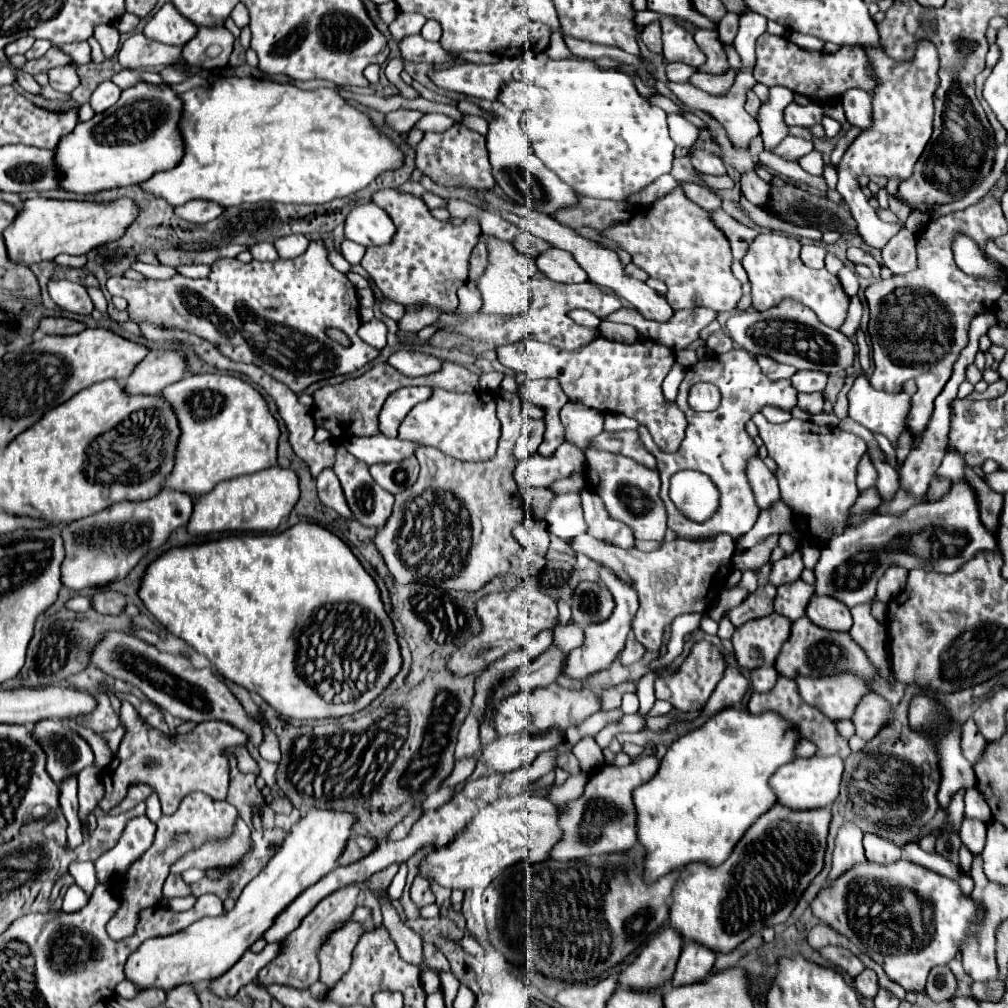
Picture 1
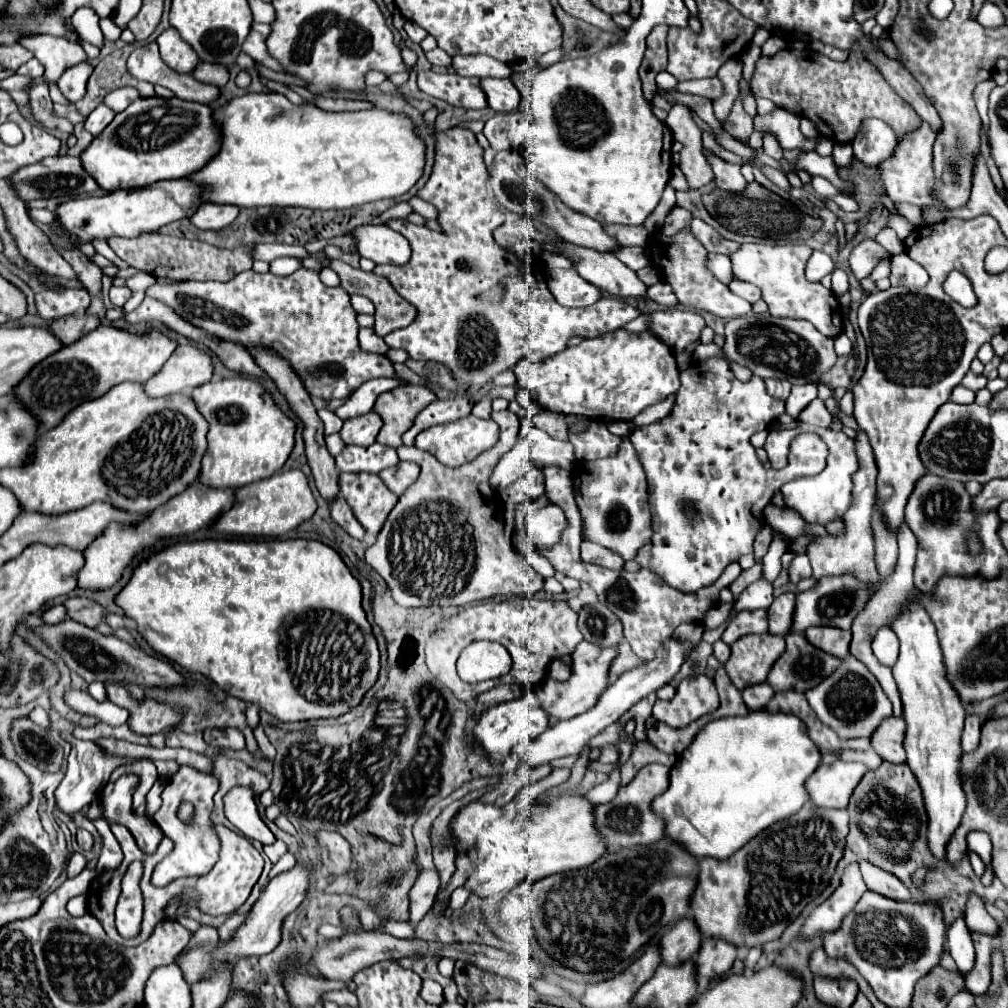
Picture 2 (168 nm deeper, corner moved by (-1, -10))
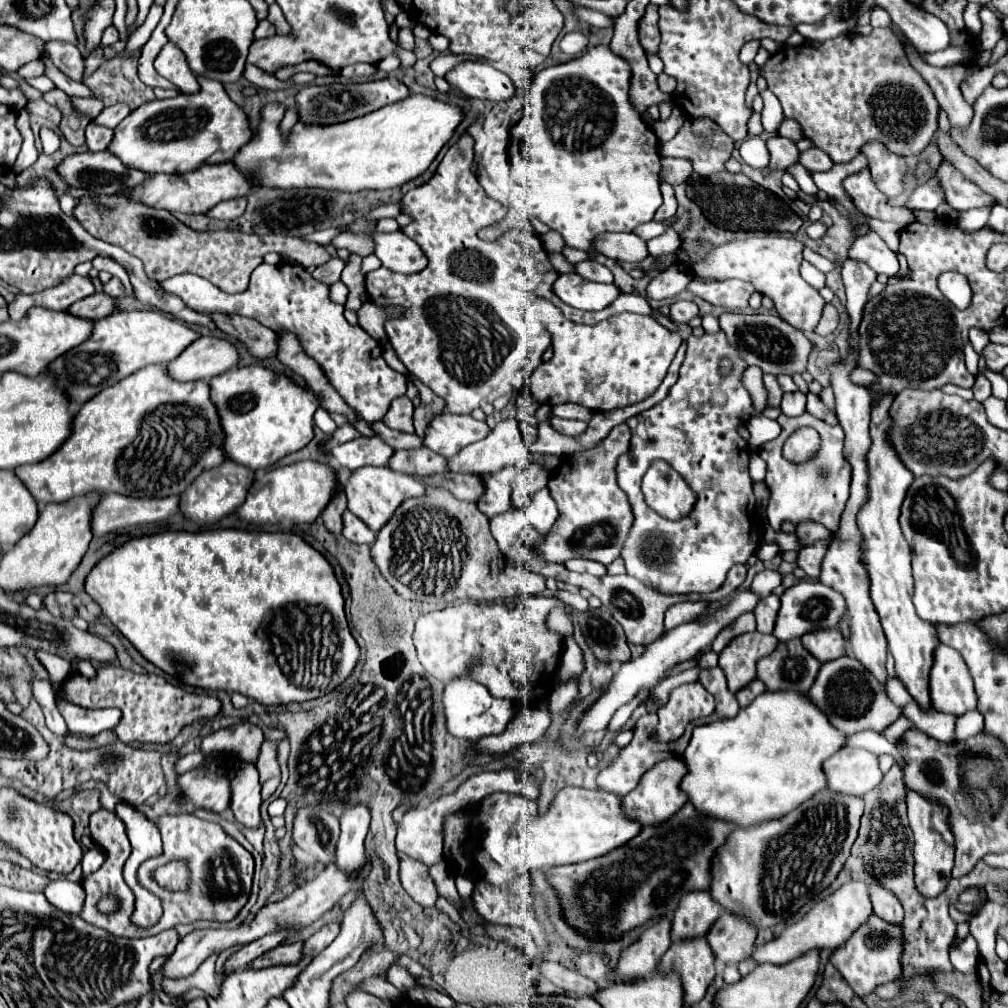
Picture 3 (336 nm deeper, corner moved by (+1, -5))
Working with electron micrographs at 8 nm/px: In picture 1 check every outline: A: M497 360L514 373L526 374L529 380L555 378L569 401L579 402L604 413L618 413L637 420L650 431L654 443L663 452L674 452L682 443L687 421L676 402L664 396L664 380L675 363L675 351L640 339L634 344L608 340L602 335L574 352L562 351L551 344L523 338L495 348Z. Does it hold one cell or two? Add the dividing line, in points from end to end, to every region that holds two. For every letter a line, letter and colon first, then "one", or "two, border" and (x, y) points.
A: one

